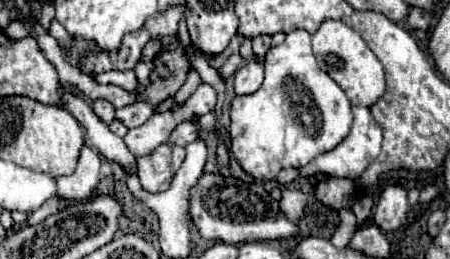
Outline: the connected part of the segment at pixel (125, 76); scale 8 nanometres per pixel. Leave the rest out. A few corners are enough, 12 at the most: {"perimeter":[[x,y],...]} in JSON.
{"perimeter":[[133,70],[97,74],[99,84],[137,92],[137,76]]}

